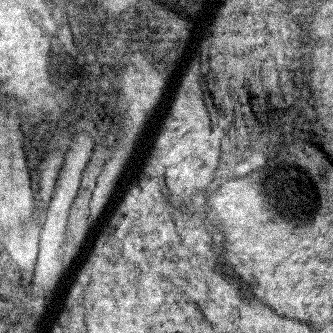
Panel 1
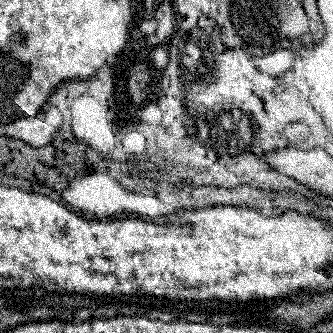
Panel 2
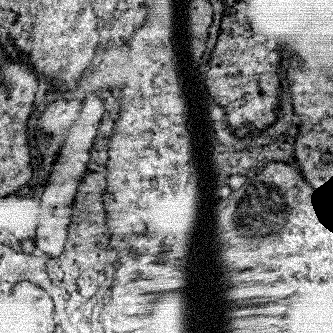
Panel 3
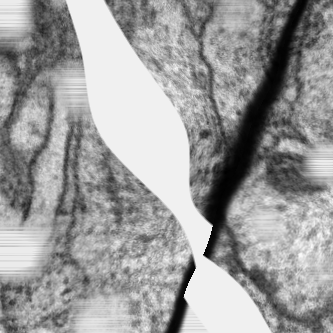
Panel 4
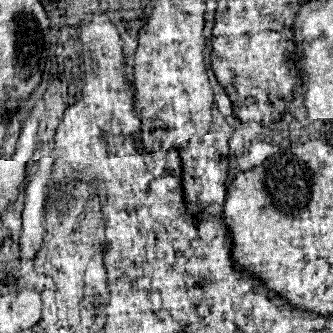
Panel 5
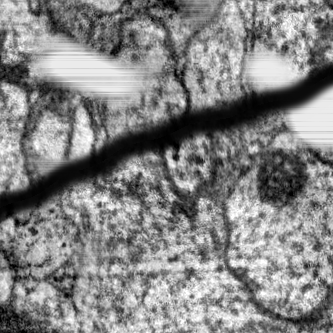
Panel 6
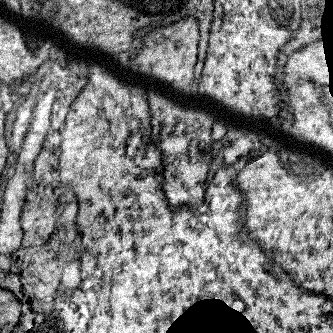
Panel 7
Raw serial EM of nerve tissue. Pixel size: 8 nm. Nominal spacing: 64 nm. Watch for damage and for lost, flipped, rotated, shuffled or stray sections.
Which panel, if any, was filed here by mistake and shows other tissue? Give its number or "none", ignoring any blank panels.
2

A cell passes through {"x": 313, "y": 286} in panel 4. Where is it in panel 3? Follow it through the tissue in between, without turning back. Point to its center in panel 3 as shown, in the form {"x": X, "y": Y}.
{"x": 279, "y": 257}

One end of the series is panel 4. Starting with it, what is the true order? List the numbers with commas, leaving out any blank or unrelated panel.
4, 6, 3, 1, 7, 5

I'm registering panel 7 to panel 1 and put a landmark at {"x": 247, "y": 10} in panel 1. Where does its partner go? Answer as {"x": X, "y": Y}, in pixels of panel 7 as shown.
{"x": 240, "y": 10}

